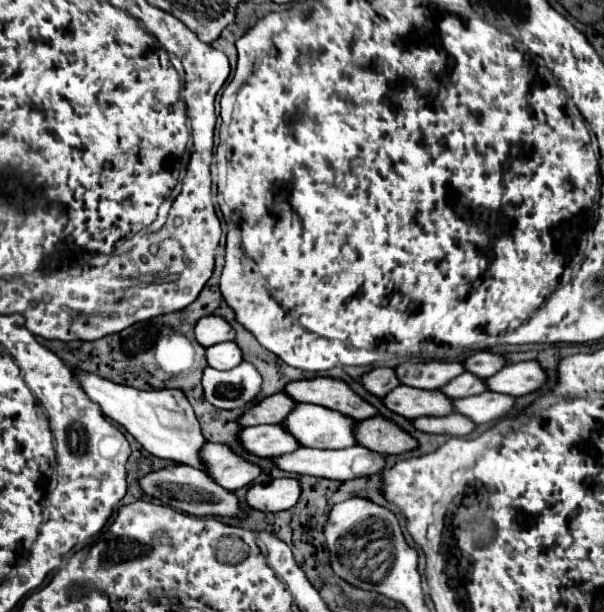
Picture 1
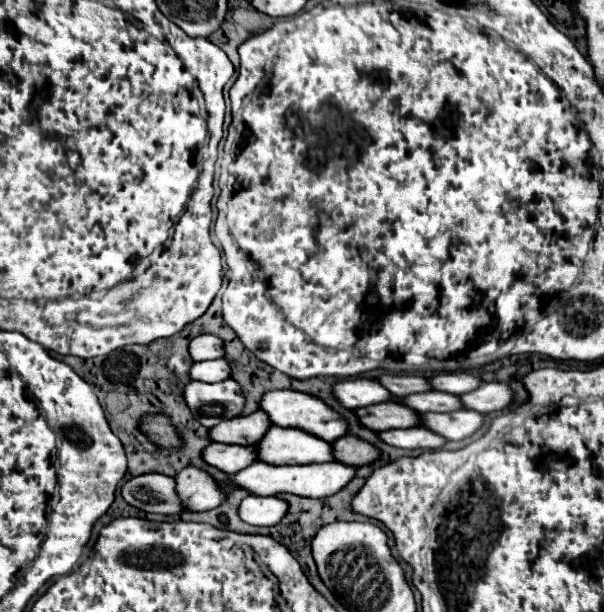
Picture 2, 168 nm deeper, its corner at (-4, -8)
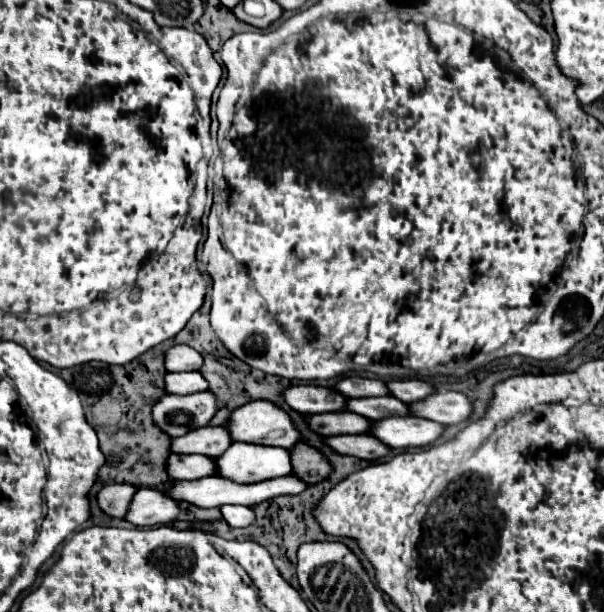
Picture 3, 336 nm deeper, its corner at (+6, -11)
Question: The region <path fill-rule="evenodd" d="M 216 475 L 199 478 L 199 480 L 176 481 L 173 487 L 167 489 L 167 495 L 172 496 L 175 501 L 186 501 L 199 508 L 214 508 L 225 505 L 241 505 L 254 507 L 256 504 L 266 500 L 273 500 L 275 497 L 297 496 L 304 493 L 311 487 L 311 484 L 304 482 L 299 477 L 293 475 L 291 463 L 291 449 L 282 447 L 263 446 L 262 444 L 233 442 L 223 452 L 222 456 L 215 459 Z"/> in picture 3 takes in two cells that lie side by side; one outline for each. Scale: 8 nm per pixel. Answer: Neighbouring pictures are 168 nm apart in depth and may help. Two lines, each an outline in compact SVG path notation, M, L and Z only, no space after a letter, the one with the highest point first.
M233 442L215 459L216 474L239 484L263 481L293 473L291 449Z
M290 473L286 476L279 476L263 481L263 483L239 484L230 479L223 479L223 476L214 475L199 478L199 480L176 481L173 487L167 489L167 495L172 496L175 501L186 501L199 508L214 508L225 505L241 505L254 507L256 504L266 500L273 500L275 497L297 496L304 493L311 487L311 484L304 482L299 477Z

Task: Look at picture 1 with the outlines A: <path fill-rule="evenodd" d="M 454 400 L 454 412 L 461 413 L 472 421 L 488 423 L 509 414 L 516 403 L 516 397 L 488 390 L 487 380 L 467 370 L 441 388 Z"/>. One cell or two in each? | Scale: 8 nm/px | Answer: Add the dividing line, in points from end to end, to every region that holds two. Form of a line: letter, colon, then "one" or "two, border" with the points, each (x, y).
A: two, border (488, 390), (471, 394), (454, 400)

